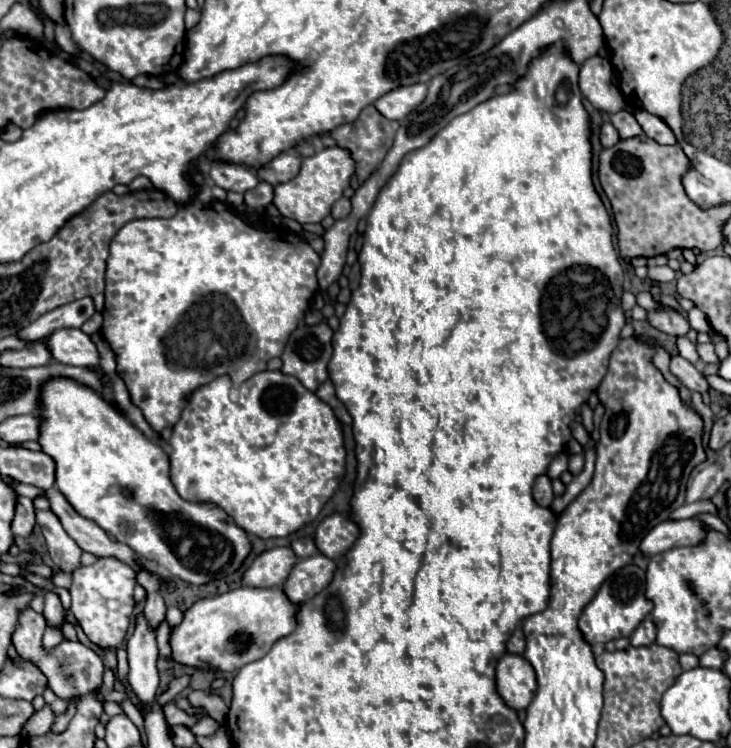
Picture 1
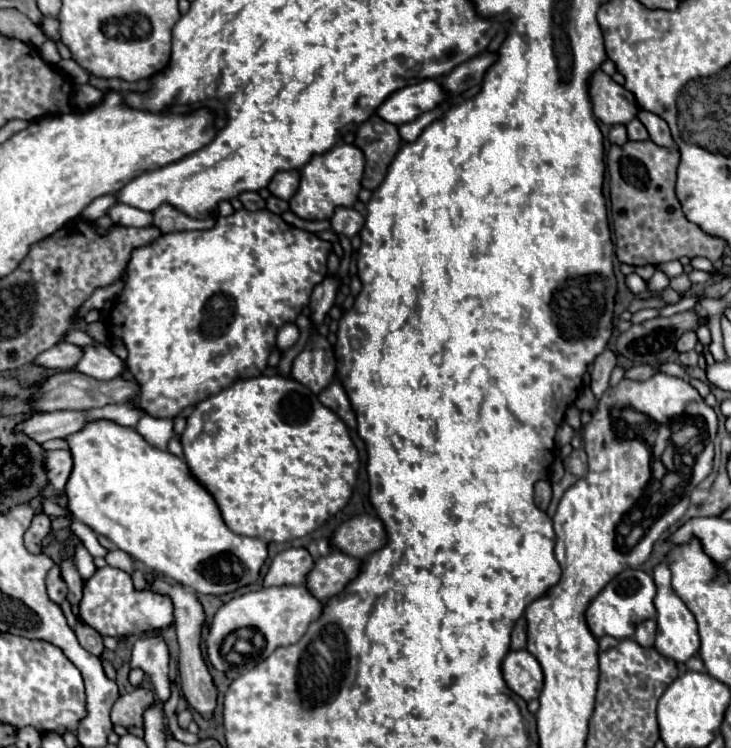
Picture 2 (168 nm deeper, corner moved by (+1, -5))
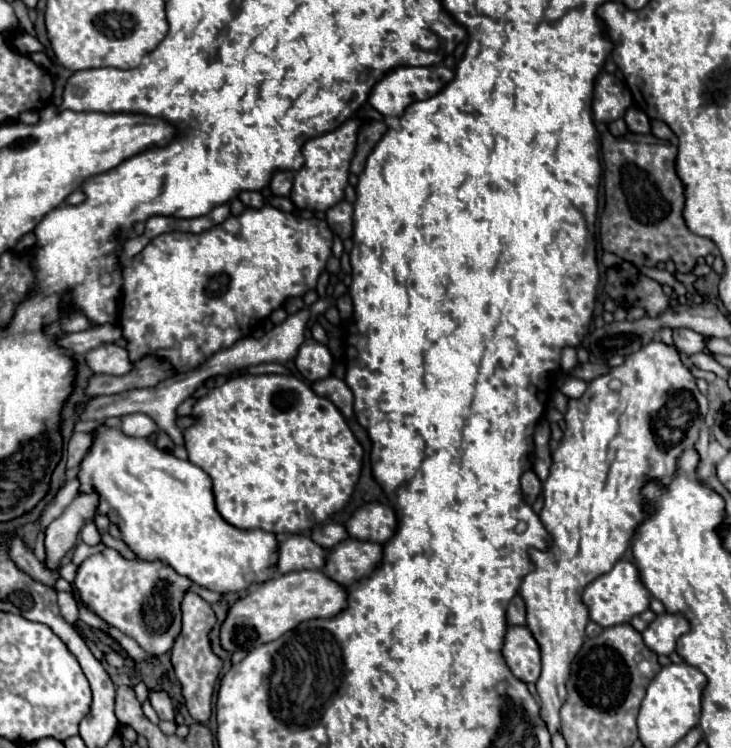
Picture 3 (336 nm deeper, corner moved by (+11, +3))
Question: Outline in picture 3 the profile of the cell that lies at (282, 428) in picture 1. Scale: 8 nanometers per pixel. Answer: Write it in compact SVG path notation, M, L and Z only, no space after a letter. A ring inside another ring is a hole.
M291 375L237 377L201 397L193 415L197 417L195 425L185 429L189 461L211 477L217 511L227 523L239 529L297 533L323 523L349 503L361 477L363 447L341 411L301 379Z

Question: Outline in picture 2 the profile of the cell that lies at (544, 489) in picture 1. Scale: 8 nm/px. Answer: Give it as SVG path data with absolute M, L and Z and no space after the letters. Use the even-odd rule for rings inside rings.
M549 481L535 483L535 505L541 511L545 511L547 505L549 505L549 501L551 501L551 485L549 485Z

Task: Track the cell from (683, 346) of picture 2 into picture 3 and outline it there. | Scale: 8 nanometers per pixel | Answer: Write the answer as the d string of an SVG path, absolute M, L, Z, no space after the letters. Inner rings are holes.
M679 327L673 331L673 343L685 355L695 355L695 353L705 351L705 341L707 341L705 335L687 327Z

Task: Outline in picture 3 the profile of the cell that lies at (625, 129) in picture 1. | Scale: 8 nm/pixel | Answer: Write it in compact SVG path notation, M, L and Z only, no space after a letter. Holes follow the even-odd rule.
M629 109L625 113L625 121L627 121L629 131L633 131L633 133L649 133L651 131L651 119L641 109Z

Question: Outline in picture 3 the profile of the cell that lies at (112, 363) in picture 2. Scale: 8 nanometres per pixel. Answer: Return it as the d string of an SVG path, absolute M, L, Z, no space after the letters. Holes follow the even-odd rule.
M109 343L105 347L97 347L97 349L89 351L87 365L95 373L105 373L105 375L127 375L133 369L127 349L119 347L115 343Z

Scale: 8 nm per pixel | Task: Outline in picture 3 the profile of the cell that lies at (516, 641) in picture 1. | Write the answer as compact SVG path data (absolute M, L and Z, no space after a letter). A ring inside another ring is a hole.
M515 595L507 609L507 623L509 625L525 625L525 603L521 595Z

